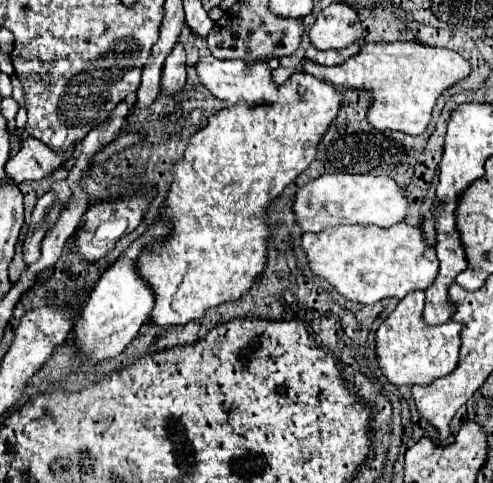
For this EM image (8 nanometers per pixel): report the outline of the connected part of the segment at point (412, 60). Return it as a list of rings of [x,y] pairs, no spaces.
[[[368,43],[356,57],[350,57],[344,65],[322,67],[312,61],[304,61],[304,71],[332,85],[362,87],[374,101],[368,111],[368,123],[376,129],[402,131],[408,135],[422,135],[432,119],[436,99],[472,71],[468,59],[450,49],[428,47],[422,43]]]

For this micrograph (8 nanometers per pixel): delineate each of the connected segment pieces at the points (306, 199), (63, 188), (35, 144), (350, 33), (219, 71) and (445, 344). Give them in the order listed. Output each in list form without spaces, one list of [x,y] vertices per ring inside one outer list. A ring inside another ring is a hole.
[[[332,173],[322,175],[298,189],[294,213],[302,231],[322,231],[338,225],[376,225],[380,229],[388,229],[406,219],[408,197],[392,177],[376,177],[372,173]]]
[[[62,179],[62,181],[54,181],[50,191],[38,199],[32,219],[28,223],[26,239],[22,241],[26,265],[32,265],[40,257],[40,241],[44,239],[46,231],[58,221],[58,215],[66,205],[68,197],[70,197],[70,189],[68,183]]]
[[[26,137],[24,145],[18,149],[16,155],[12,155],[6,163],[6,175],[14,183],[22,181],[38,181],[48,177],[52,171],[66,165],[66,161],[72,157],[72,151],[56,153],[48,149],[48,145],[40,143],[38,139]]]
[[[348,3],[328,5],[310,27],[310,41],[316,49],[342,49],[362,35],[358,13]]]
[[[202,59],[196,65],[196,71],[200,81],[212,91],[212,95],[222,101],[246,105],[276,103],[278,85],[272,79],[272,69],[268,67],[268,63],[254,63],[252,67],[248,67],[242,59]]]
[[[410,291],[376,331],[378,363],[386,379],[394,385],[428,385],[432,379],[444,377],[456,369],[460,353],[460,331],[464,329],[464,323],[450,321],[432,327],[422,321],[422,311],[424,291]]]

